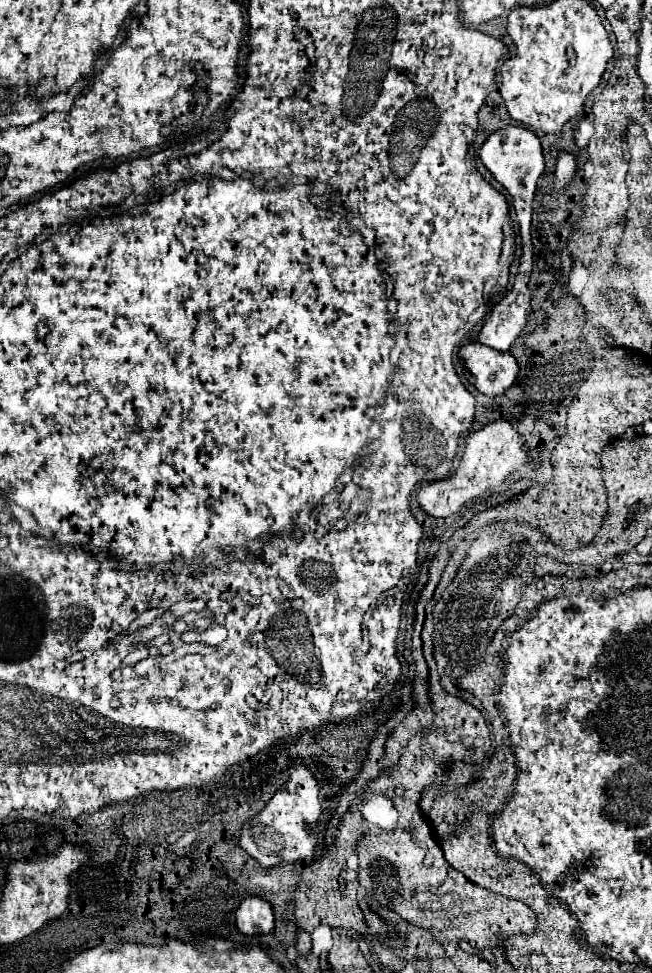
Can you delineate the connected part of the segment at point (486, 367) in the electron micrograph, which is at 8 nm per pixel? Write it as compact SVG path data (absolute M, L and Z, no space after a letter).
M480 343L464 345L460 357L470 371L468 381L484 395L502 395L514 385L520 371L512 353L494 351Z

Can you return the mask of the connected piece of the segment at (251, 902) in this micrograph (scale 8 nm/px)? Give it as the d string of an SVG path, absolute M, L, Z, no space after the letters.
M258 897L244 899L240 903L240 909L236 911L236 927L244 935L256 935L258 931L274 931L274 915L270 903Z

